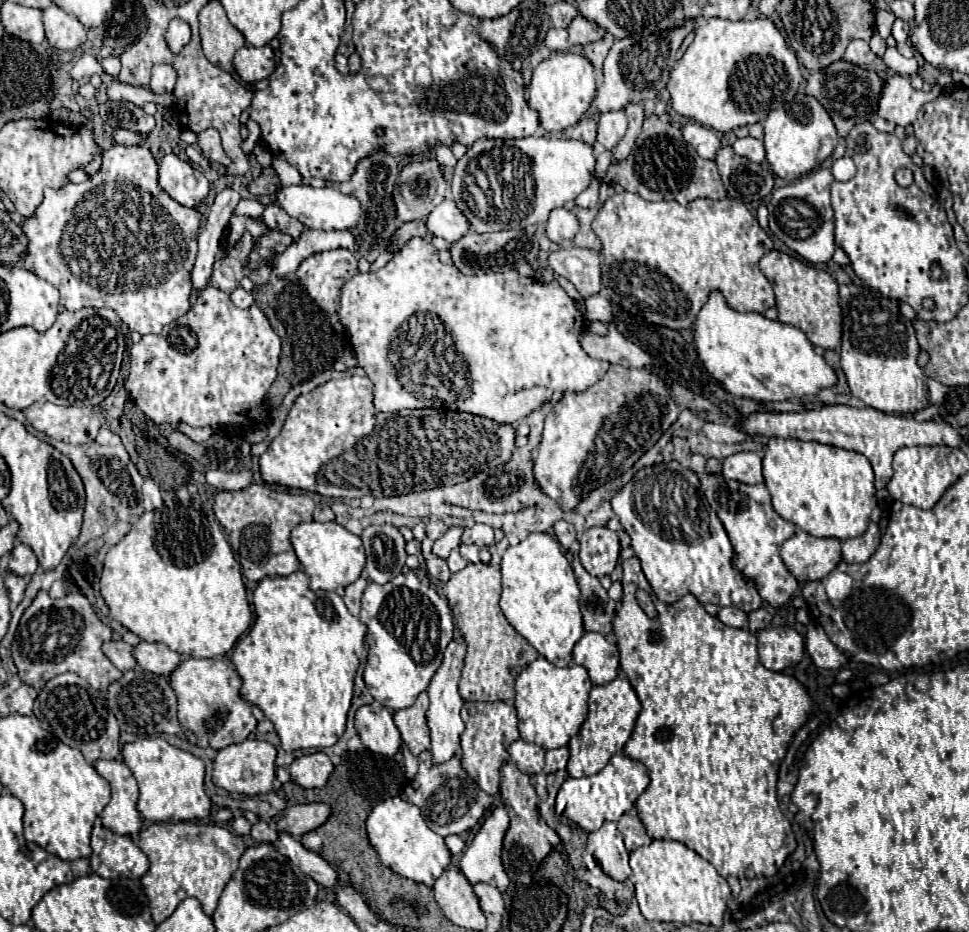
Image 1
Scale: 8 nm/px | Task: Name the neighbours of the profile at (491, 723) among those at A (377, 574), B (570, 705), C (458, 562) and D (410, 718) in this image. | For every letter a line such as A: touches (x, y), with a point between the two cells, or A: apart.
A: apart
B: touches (517, 729)
C: apart
D: apart

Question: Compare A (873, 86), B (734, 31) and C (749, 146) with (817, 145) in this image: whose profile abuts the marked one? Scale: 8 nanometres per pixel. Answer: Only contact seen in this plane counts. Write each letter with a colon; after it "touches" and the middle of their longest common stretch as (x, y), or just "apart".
A: touches (824, 110)
B: touches (780, 106)
C: touches (764, 150)

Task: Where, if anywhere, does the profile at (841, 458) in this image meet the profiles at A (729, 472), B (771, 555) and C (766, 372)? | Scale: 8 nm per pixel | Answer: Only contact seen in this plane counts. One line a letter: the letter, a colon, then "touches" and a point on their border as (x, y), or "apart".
A: touches (761, 468)
B: touches (774, 507)
C: apart

